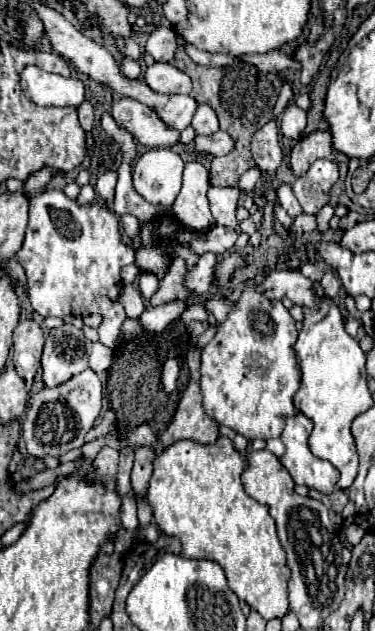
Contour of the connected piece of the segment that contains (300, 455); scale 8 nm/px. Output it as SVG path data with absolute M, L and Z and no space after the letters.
M301 412L285 420L281 440L287 452L281 458L281 464L289 470L291 478L297 484L315 488L321 494L331 494L335 490L335 482L339 480L339 470L331 462L319 460L311 454L307 444L311 430L313 422Z

